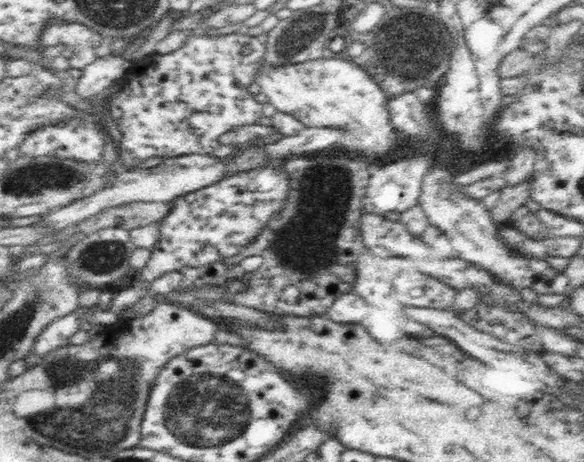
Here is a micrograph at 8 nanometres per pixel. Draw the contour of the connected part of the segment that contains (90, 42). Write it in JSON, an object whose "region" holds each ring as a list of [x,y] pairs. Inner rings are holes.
{"region":[[[51,20],[39,36],[41,47],[65,45],[72,49],[71,63],[82,67],[92,63],[99,55],[98,49],[103,36],[83,23]]]}

